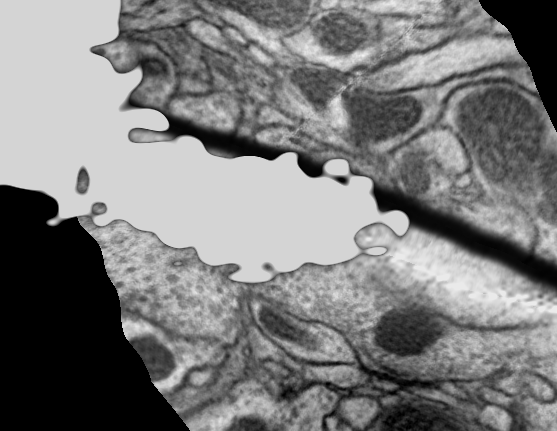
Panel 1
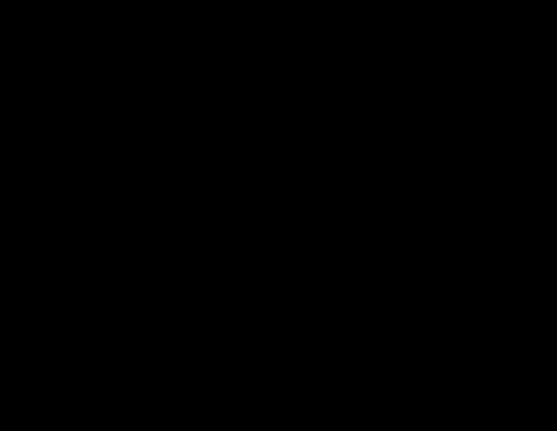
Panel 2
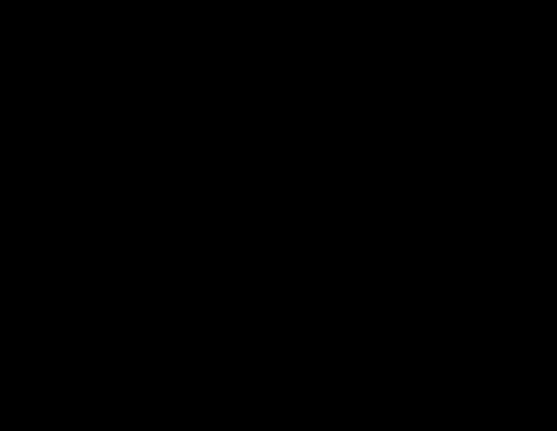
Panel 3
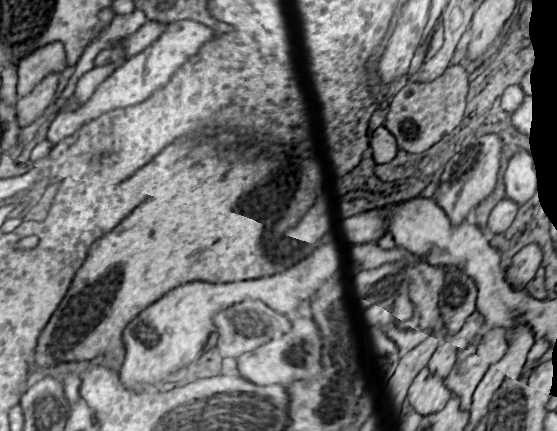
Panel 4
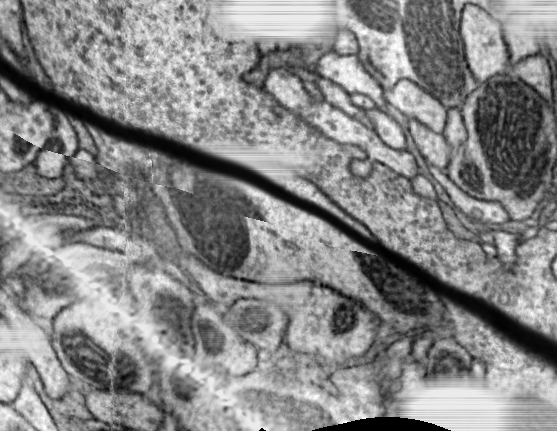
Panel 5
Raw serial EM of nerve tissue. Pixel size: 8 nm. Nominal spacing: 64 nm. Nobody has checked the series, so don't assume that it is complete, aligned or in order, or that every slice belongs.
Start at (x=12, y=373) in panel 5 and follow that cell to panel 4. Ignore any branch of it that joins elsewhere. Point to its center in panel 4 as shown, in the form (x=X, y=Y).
(x=425, y=394)

